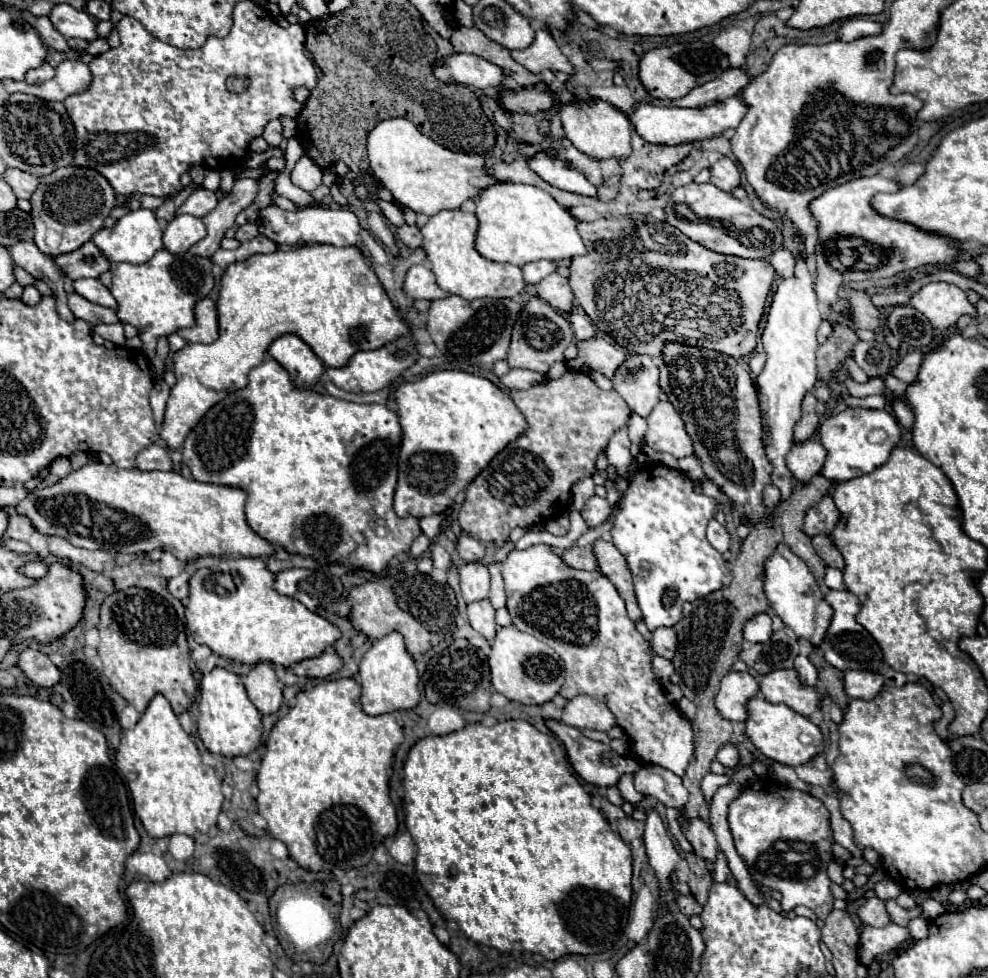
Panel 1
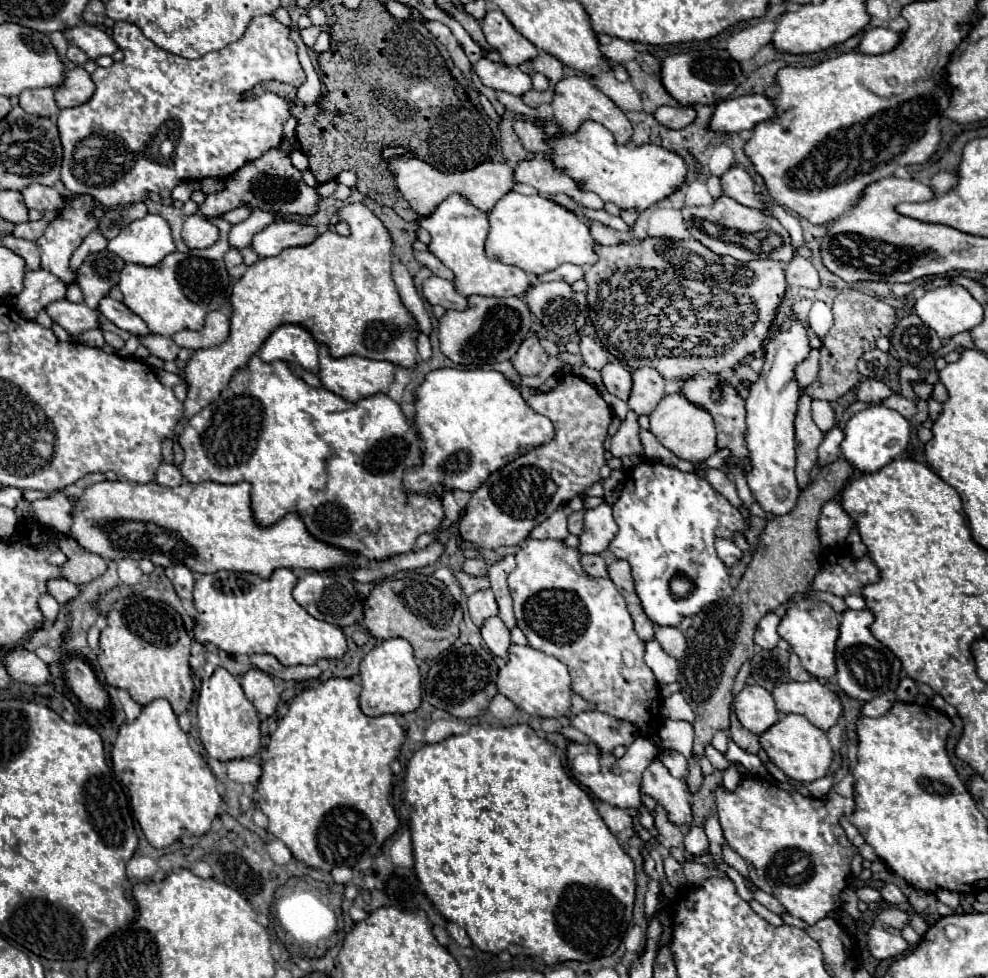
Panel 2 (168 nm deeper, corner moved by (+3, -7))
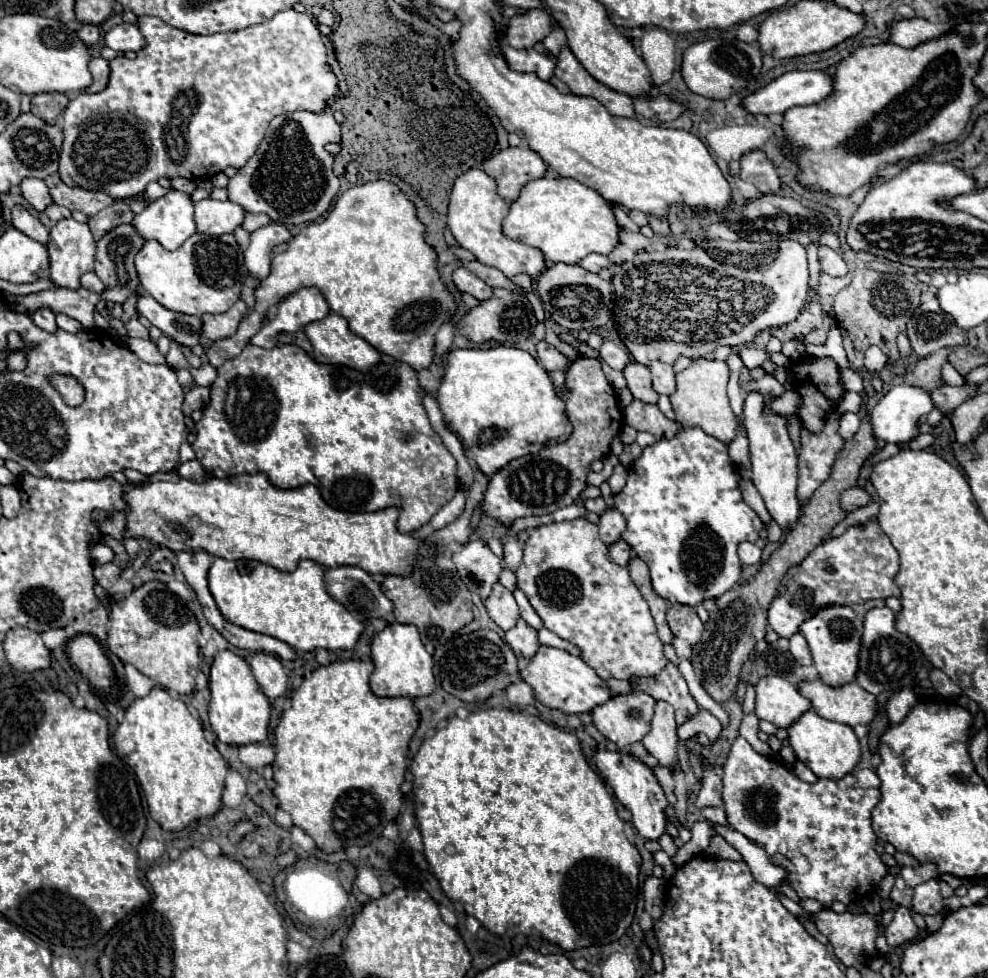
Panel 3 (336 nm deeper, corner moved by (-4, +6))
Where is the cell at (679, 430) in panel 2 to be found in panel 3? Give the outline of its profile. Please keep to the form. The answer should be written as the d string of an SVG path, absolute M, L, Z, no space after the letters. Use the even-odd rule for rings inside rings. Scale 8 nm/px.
M695 359L685 371L677 375L677 391L669 397L671 407L675 411L675 421L683 427L701 427L707 435L719 439L721 443L729 443L739 433L737 419L729 407L727 399L727 379L729 367L717 359Z

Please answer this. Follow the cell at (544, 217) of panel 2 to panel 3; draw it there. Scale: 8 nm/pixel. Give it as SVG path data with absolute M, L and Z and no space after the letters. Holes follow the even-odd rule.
M533 179L527 185L523 185L519 197L511 203L509 215L503 219L503 235L515 241L521 241L525 245L531 245L535 249L539 249L545 257L545 261L557 263L579 263L585 255L589 253L601 253L601 255L609 255L611 249L619 243L619 225L607 205L607 201L593 189L581 185L575 179Z

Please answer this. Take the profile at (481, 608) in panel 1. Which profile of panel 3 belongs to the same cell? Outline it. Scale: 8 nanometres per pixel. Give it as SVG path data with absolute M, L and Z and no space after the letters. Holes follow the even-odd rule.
M517 619L517 625L511 627L509 631L505 631L505 641L509 643L509 647L515 653L521 653L525 659L533 657L539 647L537 631L533 627L529 627L523 619Z

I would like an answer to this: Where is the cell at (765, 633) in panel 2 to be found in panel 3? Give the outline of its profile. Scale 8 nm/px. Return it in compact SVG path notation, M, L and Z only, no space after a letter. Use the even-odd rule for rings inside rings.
M875 519L863 527L849 527L841 537L827 539L803 563L787 571L769 607L767 623L779 637L791 637L805 619L813 617L813 611L829 603L853 605L867 599L885 599L889 595L899 597L899 587L893 583L897 571L899 553Z

